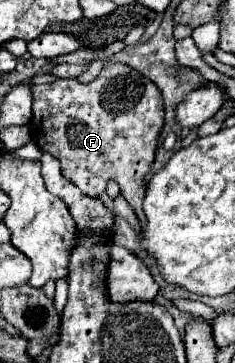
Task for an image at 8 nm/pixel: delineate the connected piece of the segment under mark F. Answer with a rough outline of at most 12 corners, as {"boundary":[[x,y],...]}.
{"boundary":[[108,60],[32,86],[32,140],[142,228],[162,94]]}

